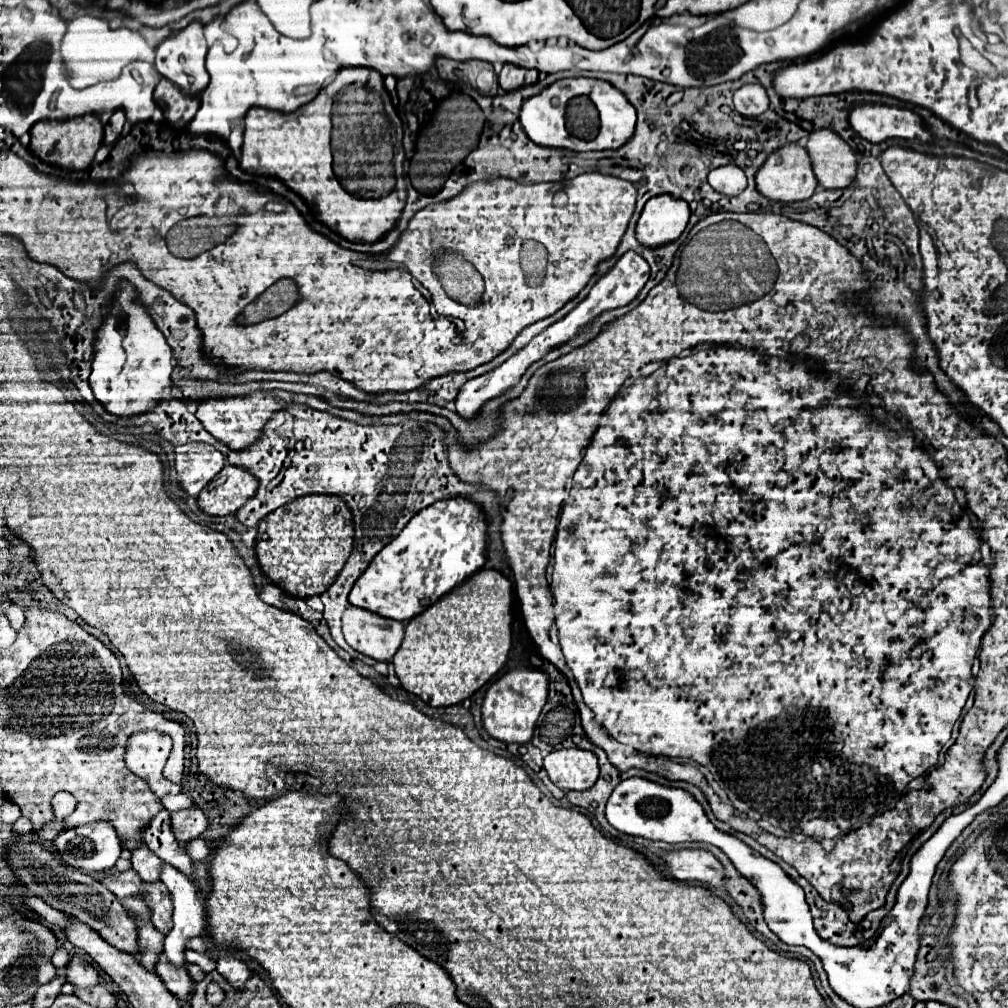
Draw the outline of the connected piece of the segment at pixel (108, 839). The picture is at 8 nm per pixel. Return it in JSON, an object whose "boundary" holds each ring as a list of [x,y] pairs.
{"boundary":[[[92,822],[62,832],[52,850],[60,854],[62,862],[86,874],[104,872],[114,868],[120,858],[120,838],[110,822]]]}

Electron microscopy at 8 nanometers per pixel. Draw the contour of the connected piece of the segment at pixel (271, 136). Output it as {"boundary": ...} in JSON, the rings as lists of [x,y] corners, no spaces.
{"boundary":[[[340,70],[336,80],[322,90],[312,104],[302,106],[292,114],[276,114],[270,110],[250,110],[244,120],[244,144],[242,144],[242,160],[240,168],[248,174],[258,176],[276,176],[282,180],[292,192],[308,202],[318,212],[322,224],[326,224],[332,232],[340,234],[350,242],[378,242],[382,240],[398,222],[404,200],[398,194],[386,194],[380,200],[354,200],[334,176],[332,165],[331,131],[332,106],[336,102],[336,94],[340,94],[350,84],[366,86],[366,76],[380,80],[376,70]]]}

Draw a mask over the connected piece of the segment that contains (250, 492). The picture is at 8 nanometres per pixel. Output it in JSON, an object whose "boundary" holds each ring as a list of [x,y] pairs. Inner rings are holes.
{"boundary":[[[224,466],[216,478],[200,492],[198,508],[210,516],[238,512],[258,490],[256,478],[238,466]]]}

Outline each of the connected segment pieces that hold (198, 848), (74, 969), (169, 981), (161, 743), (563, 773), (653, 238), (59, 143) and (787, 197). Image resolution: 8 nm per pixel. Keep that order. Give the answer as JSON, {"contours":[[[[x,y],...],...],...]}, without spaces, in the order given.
{"contours":[[[[196,838],[194,842],[186,842],[184,844],[184,852],[196,862],[196,860],[204,860],[206,856],[210,856],[210,848],[202,838]]],[[[72,958],[66,966],[66,982],[78,986],[78,988],[88,988],[88,986],[96,986],[98,984],[98,970],[90,964],[72,964]]],[[[160,954],[160,964],[156,962],[156,974],[158,978],[164,982],[164,986],[180,1000],[188,1000],[192,996],[192,986],[194,980],[188,976],[186,968],[174,966],[172,962],[168,962],[168,958],[164,954]]],[[[154,730],[136,732],[126,742],[126,754],[124,754],[126,766],[136,776],[146,780],[156,796],[178,794],[182,790],[182,786],[162,776],[162,766],[166,764],[170,750],[172,750],[172,738],[168,734]]],[[[580,748],[552,750],[544,758],[544,770],[562,790],[588,790],[598,780],[598,758]]],[[[668,194],[650,198],[636,224],[636,240],[646,248],[660,248],[680,238],[688,218],[690,208],[686,202],[668,198]]],[[[84,116],[74,118],[72,122],[38,122],[30,130],[30,150],[34,156],[38,156],[42,162],[68,168],[68,170],[88,170],[98,148],[102,146],[102,122],[98,116]]],[[[788,144],[776,150],[774,154],[770,154],[768,160],[762,164],[762,168],[756,174],[756,190],[772,202],[808,200],[816,190],[816,176],[812,174],[808,152],[800,144]]]]}

